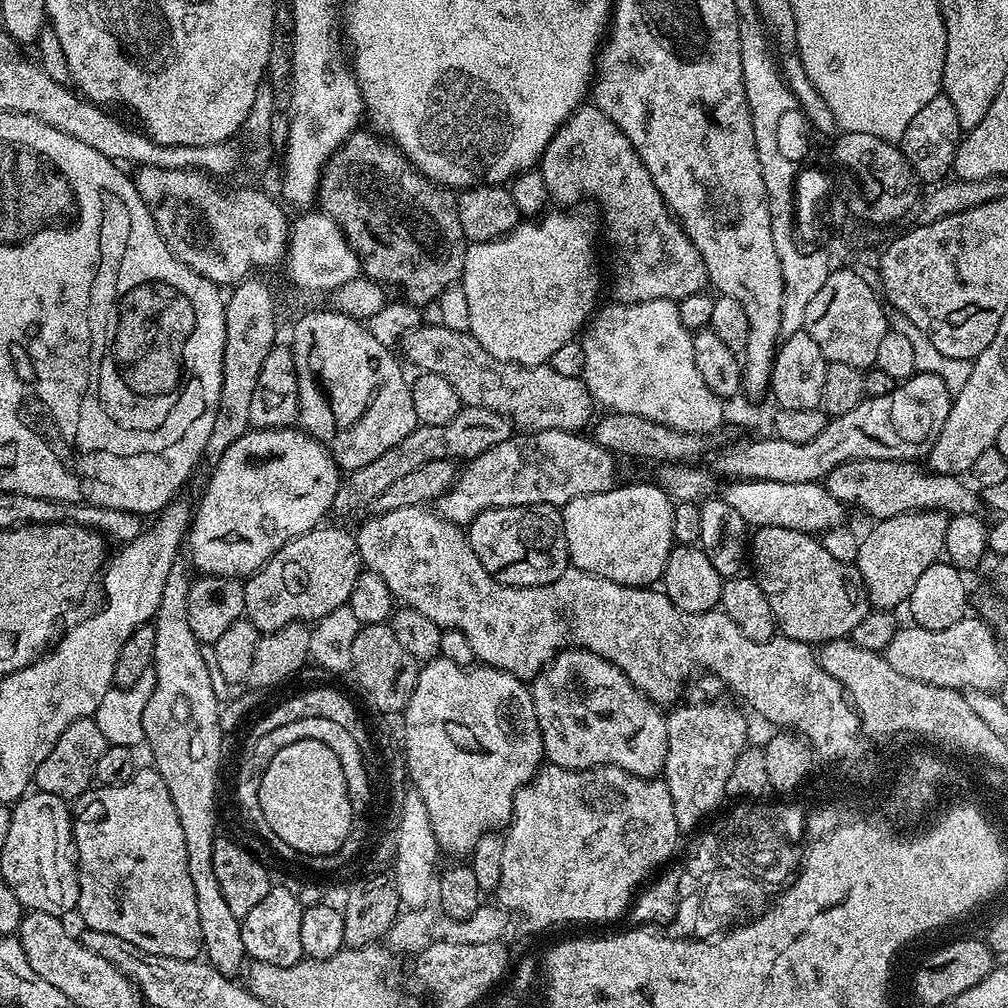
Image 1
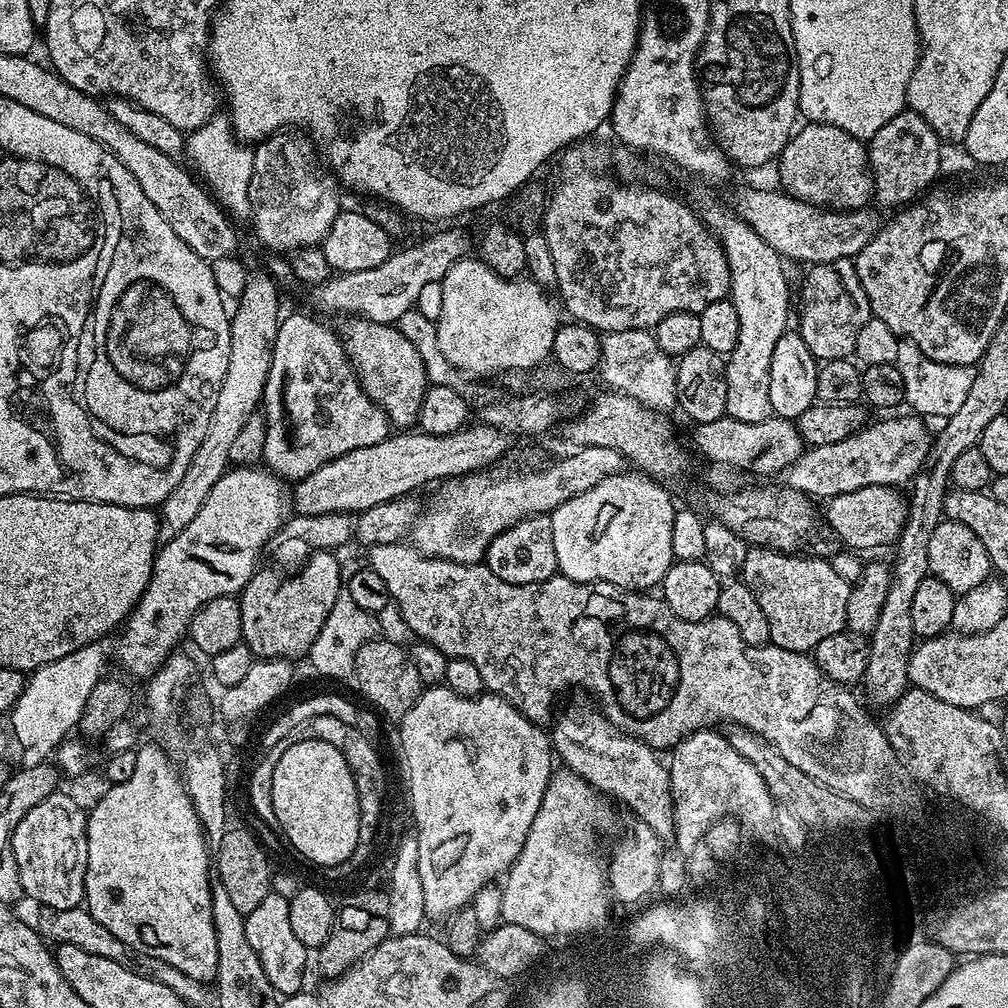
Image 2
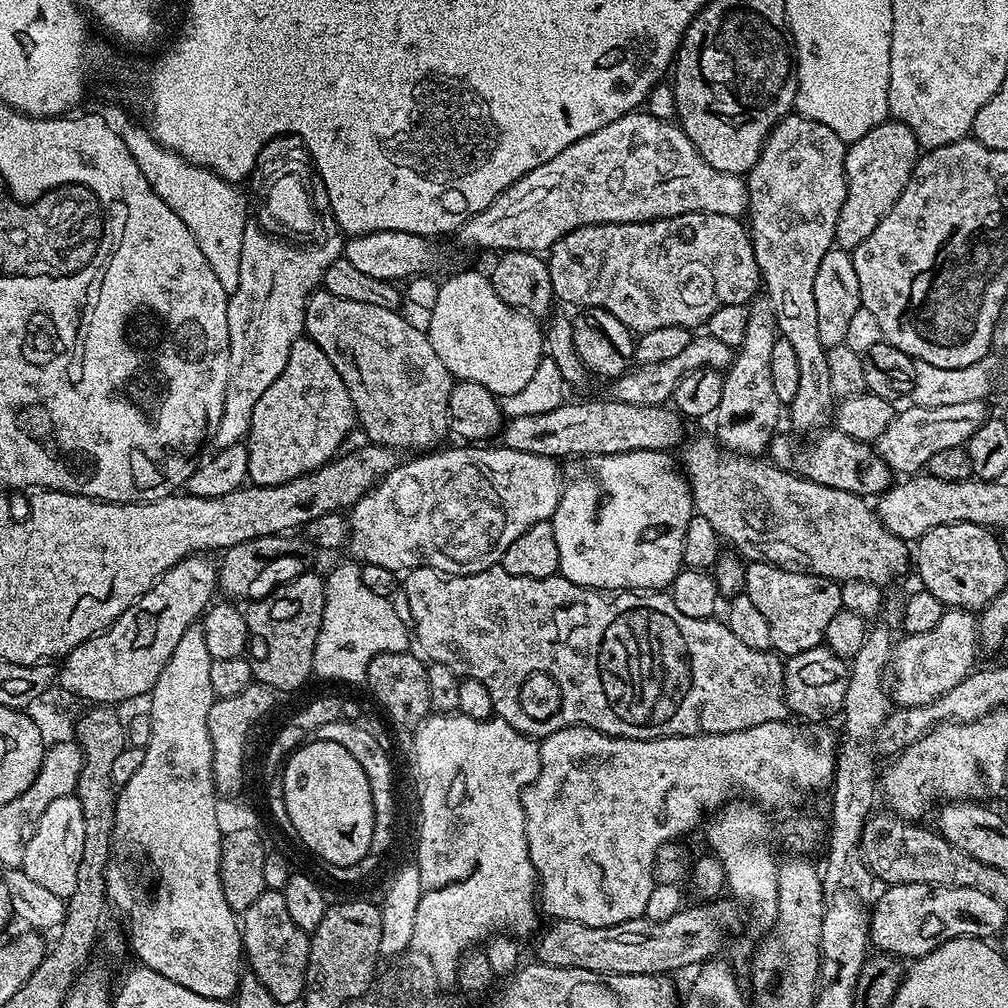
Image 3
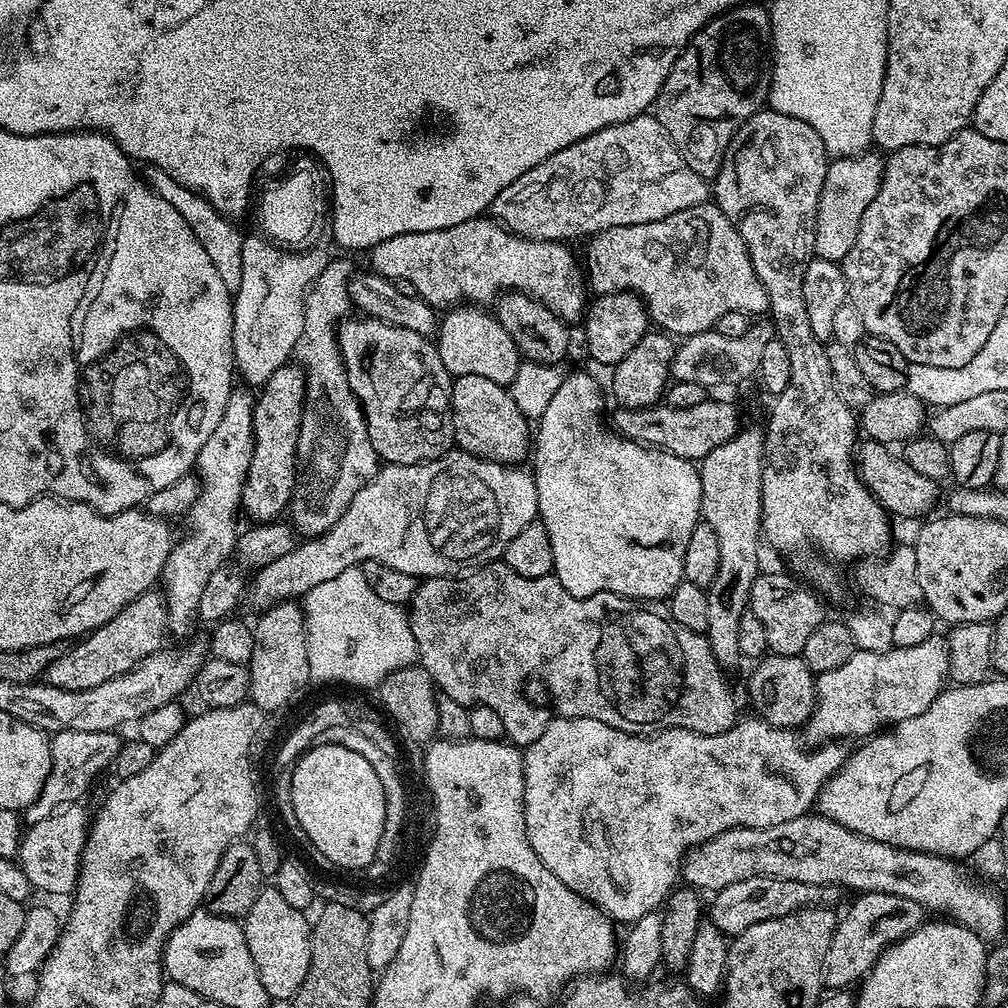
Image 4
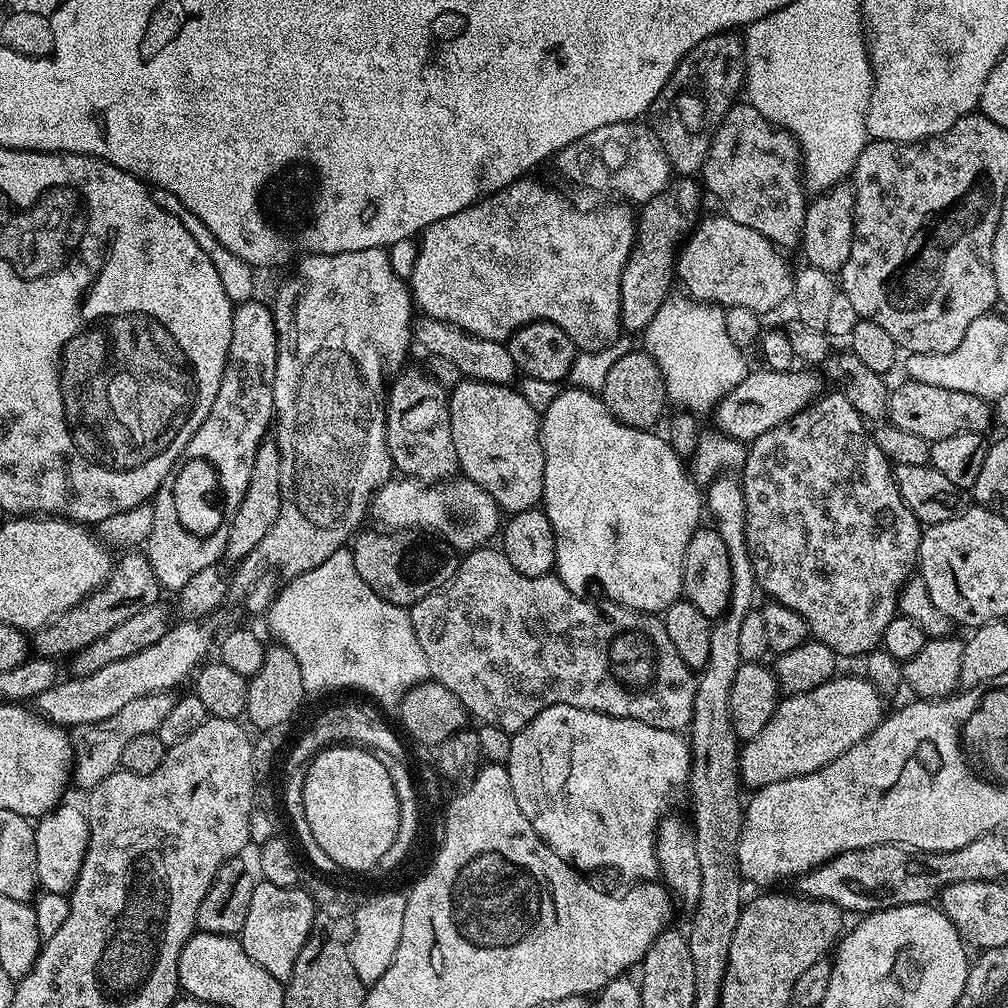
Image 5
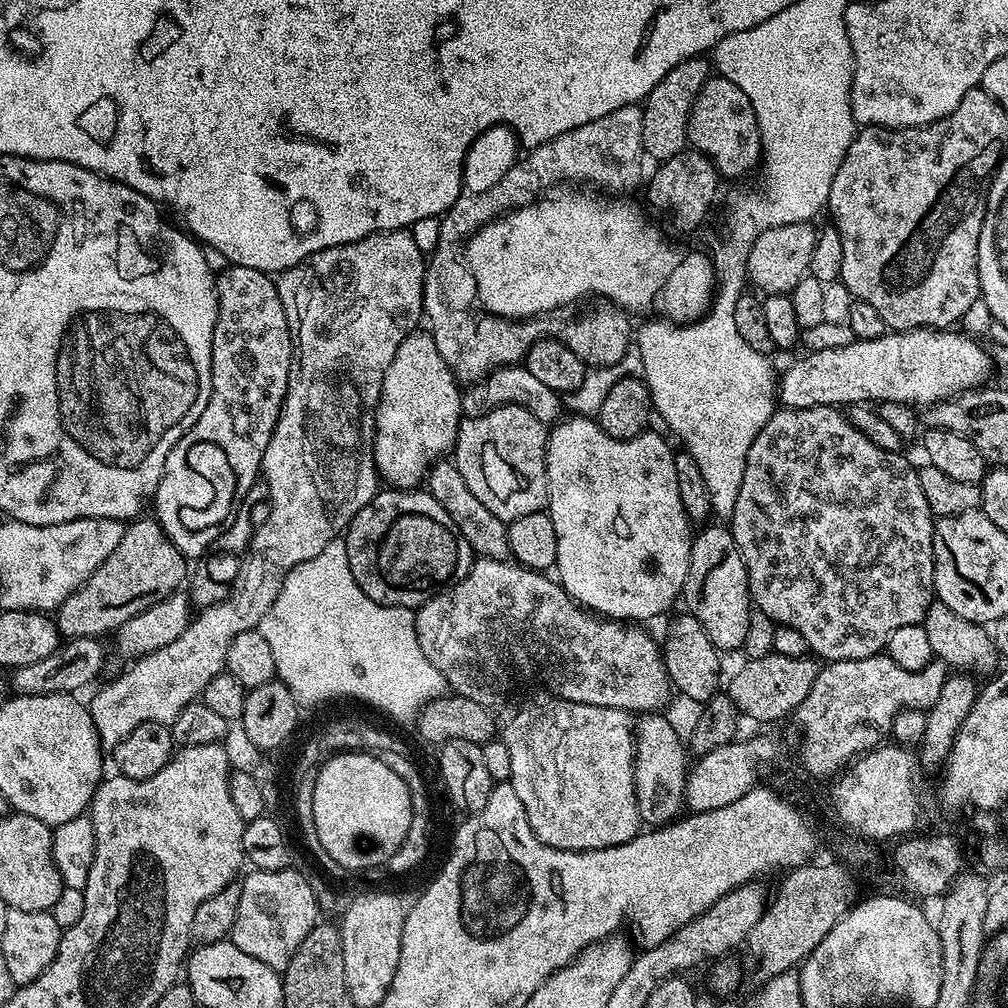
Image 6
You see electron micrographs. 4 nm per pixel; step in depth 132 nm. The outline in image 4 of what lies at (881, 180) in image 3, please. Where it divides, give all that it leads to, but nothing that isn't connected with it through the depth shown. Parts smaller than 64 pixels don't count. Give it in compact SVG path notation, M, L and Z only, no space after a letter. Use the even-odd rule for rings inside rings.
M869 150L858 156L842 156L833 159L826 170L826 182L822 186L822 198L818 202L818 218L814 246L821 260L842 262L858 238L862 216L880 189L880 177L884 174L885 157Z

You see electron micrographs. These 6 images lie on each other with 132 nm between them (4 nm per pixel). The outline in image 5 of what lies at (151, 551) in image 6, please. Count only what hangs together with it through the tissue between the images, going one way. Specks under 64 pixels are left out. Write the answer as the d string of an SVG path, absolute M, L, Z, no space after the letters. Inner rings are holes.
M132 550L121 555L124 557L121 560L119 557L112 579L99 592L87 596L82 603L75 604L55 620L31 633L31 651L37 656L49 658L71 657L98 638L102 638L102 634L114 630L114 626L126 622L126 618L138 614L138 610L146 610L146 606L157 603L162 595L160 583L158 578L154 578L154 570L150 566L147 555L140 553L139 556L138 553L139 551Z

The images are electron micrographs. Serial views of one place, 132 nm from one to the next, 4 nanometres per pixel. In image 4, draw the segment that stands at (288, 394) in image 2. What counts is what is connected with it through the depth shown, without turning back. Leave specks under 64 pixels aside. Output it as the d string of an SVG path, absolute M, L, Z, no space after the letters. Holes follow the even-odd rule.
M289 362L278 370L259 389L255 397L254 418L252 419L252 437L254 450L250 458L250 470L244 479L244 489L240 495L240 506L243 515L249 516L252 522L272 522L280 511L287 509L292 503L292 491L296 489L298 479L298 449L300 447L300 424L304 418L304 389L306 377L303 367Z

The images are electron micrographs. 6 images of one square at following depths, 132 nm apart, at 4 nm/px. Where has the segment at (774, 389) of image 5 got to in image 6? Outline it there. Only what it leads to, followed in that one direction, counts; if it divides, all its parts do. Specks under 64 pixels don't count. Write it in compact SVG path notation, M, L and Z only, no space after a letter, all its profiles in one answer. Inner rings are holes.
M914 328L910 332L898 332L895 330L885 331L883 336L873 340L855 339L852 344L842 346L840 349L818 350L817 352L809 351L801 360L796 360L788 369L785 370L784 376L778 380L778 400L785 408L830 408L833 406L847 406L849 404L868 404L869 402L902 402L913 406L931 406L940 400L949 400L952 396L957 396L960 392L967 392L971 389L978 388L989 383L988 375L994 372L994 360L982 345L976 340L971 340L968 336L956 332L960 330L937 330L934 328Z

